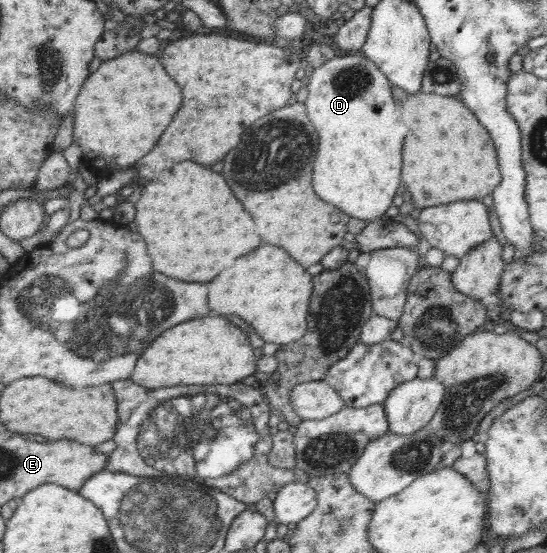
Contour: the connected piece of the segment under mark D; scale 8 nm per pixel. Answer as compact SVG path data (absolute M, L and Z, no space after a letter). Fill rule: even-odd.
M364 54L349 56L335 55L322 66L309 70L308 96L305 107L308 119L320 136L312 186L319 198L334 205L338 211L349 217L364 221L385 217L385 212L392 206L392 199L400 186L402 170L402 146L408 128L402 126L400 114L396 112L396 102L392 95L390 79Z

